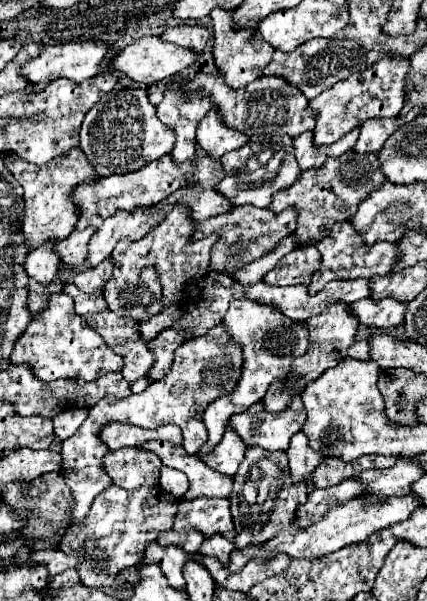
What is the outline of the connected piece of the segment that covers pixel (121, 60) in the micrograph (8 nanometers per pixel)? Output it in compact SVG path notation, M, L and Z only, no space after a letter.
M143 37L143 39L135 41L133 45L125 47L123 51L119 51L119 53L111 59L109 69L125 73L131 81L139 81L139 83L151 85L151 83L159 83L159 81L165 81L165 79L173 77L173 75L179 73L181 69L185 69L185 67L189 67L191 63L195 63L195 59L197 59L197 53L195 53L195 51L189 51L189 49L185 49L185 47L179 47L179 45L165 43L165 41L161 41L159 37Z

